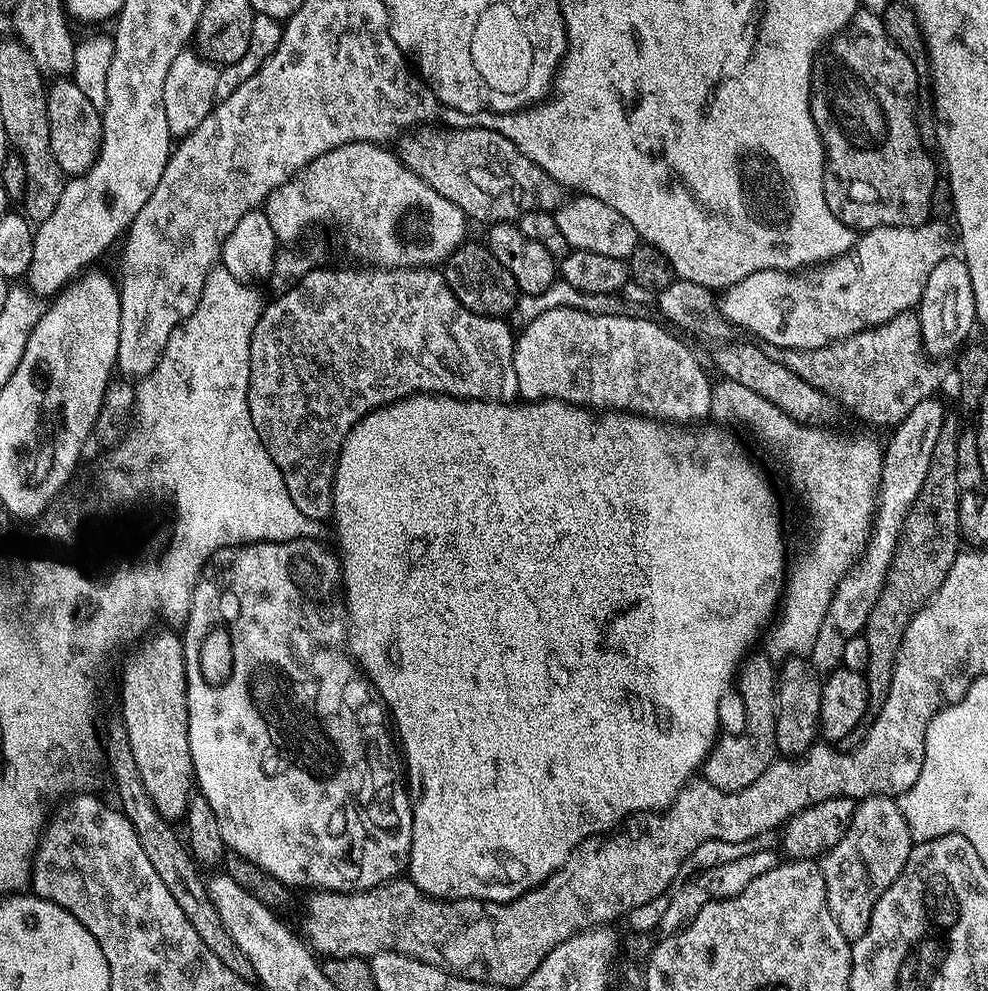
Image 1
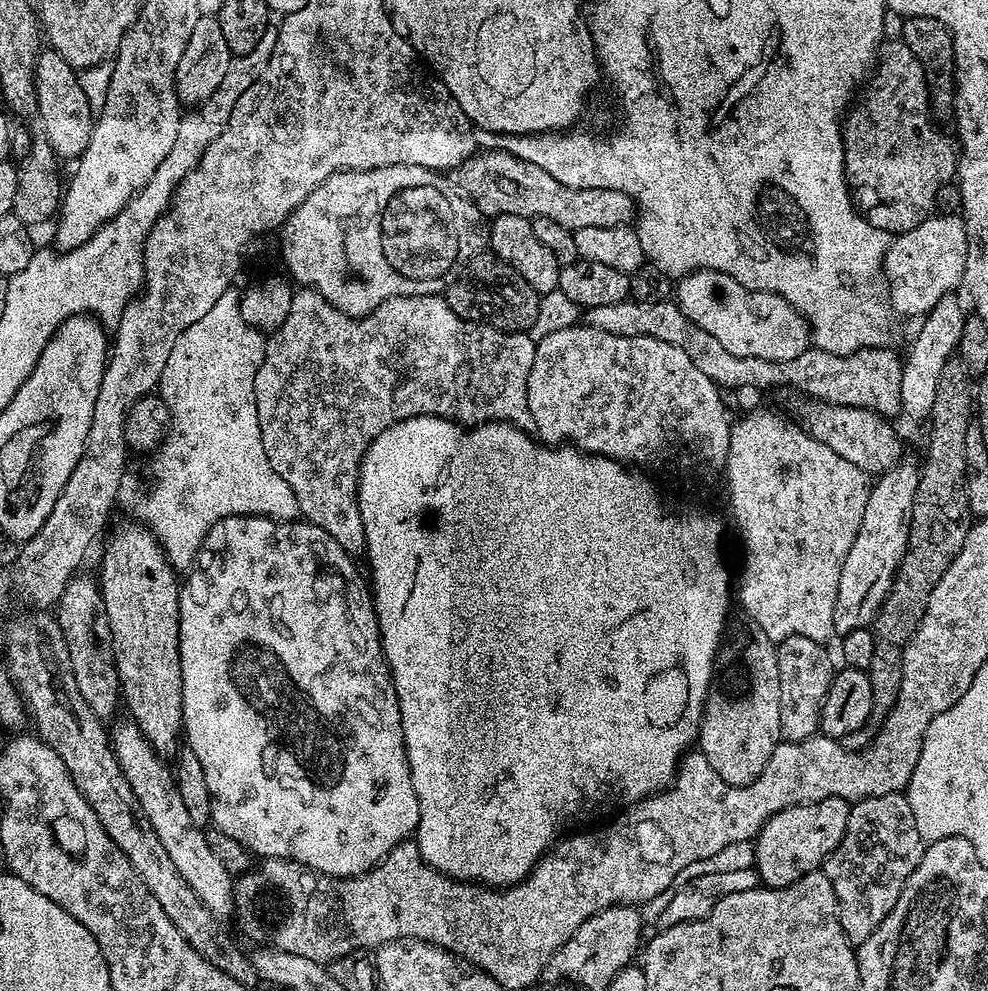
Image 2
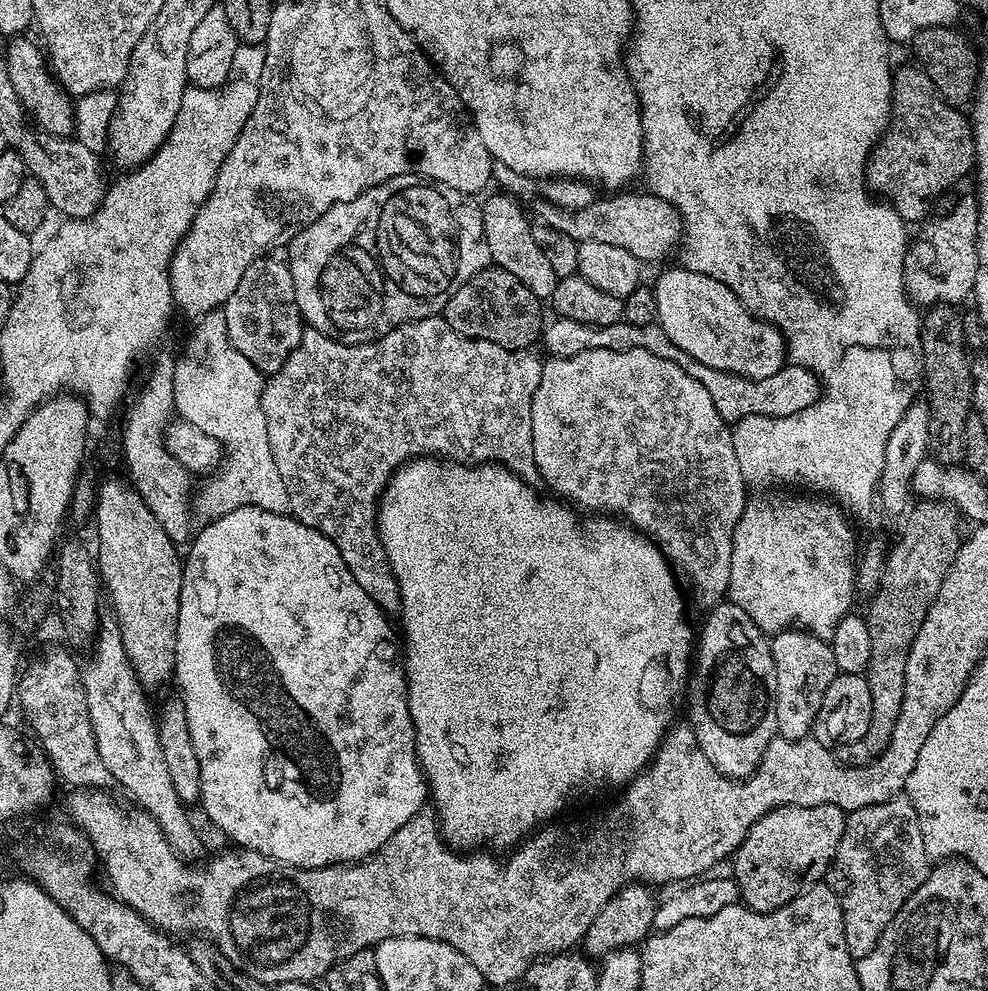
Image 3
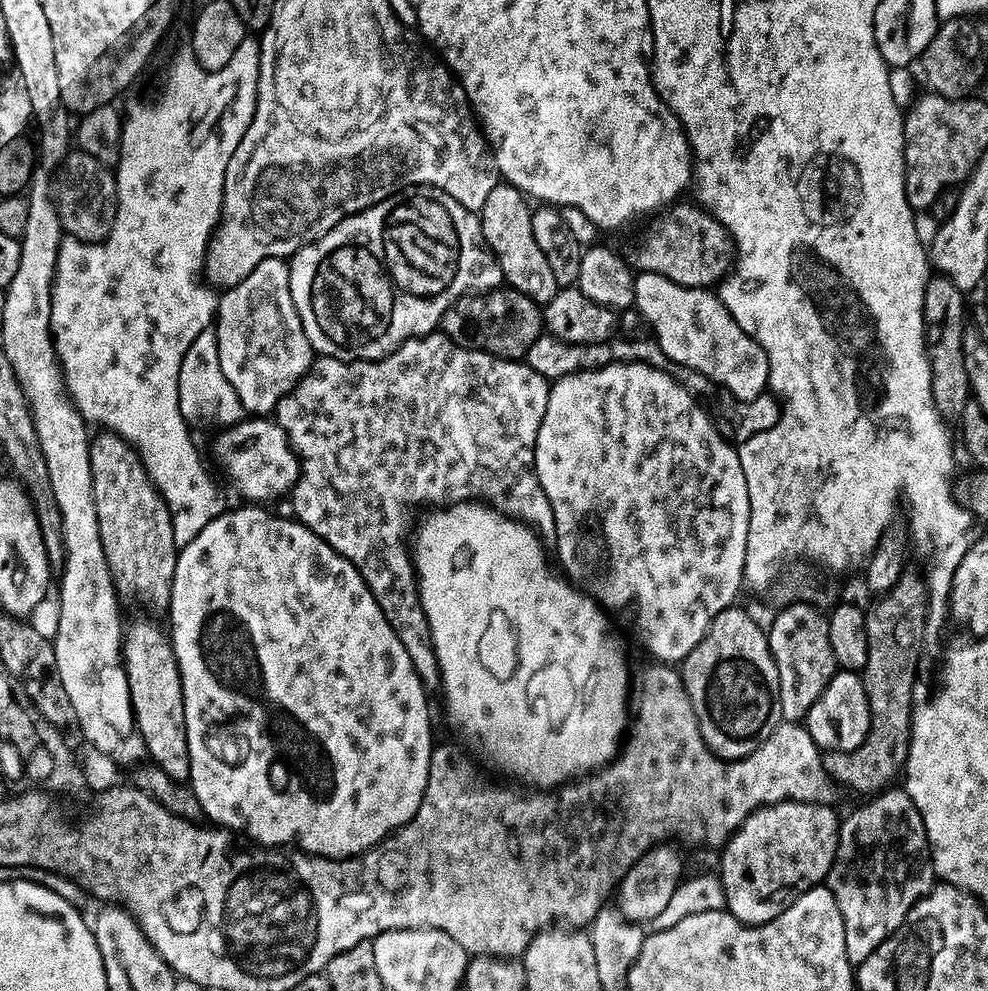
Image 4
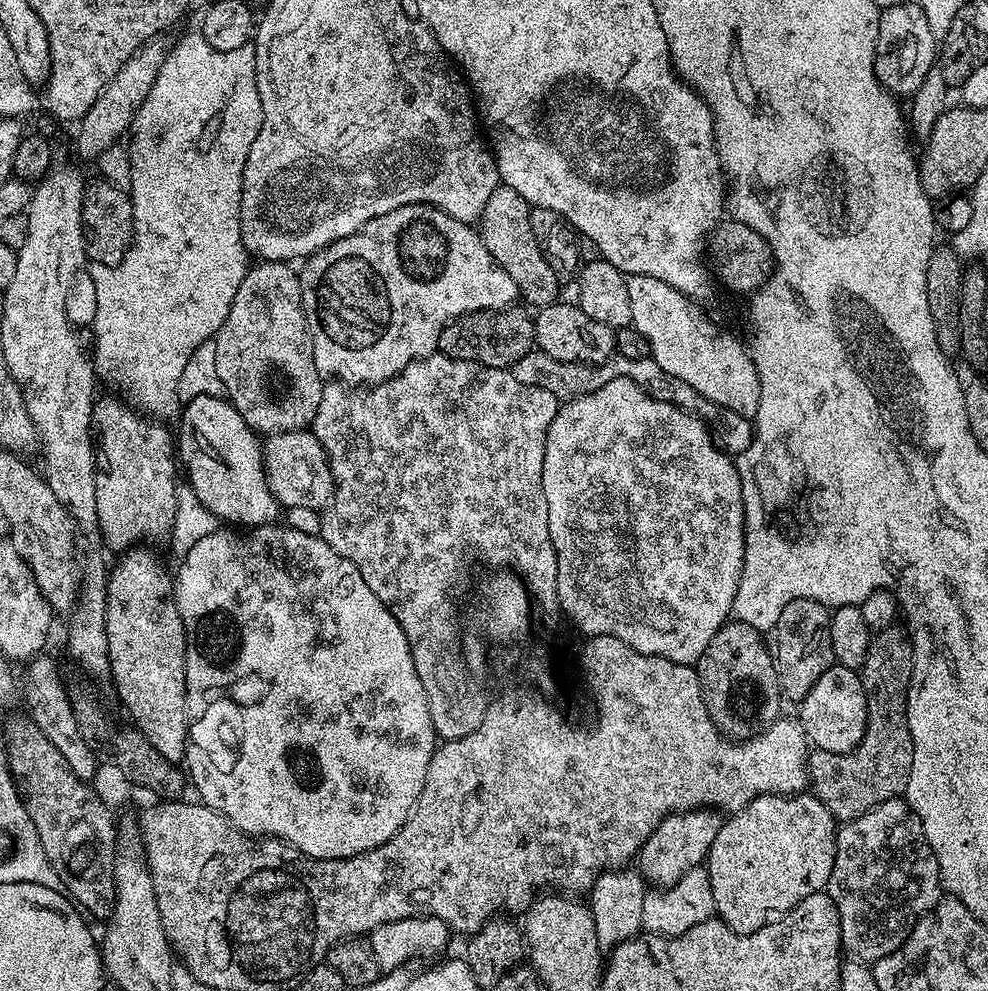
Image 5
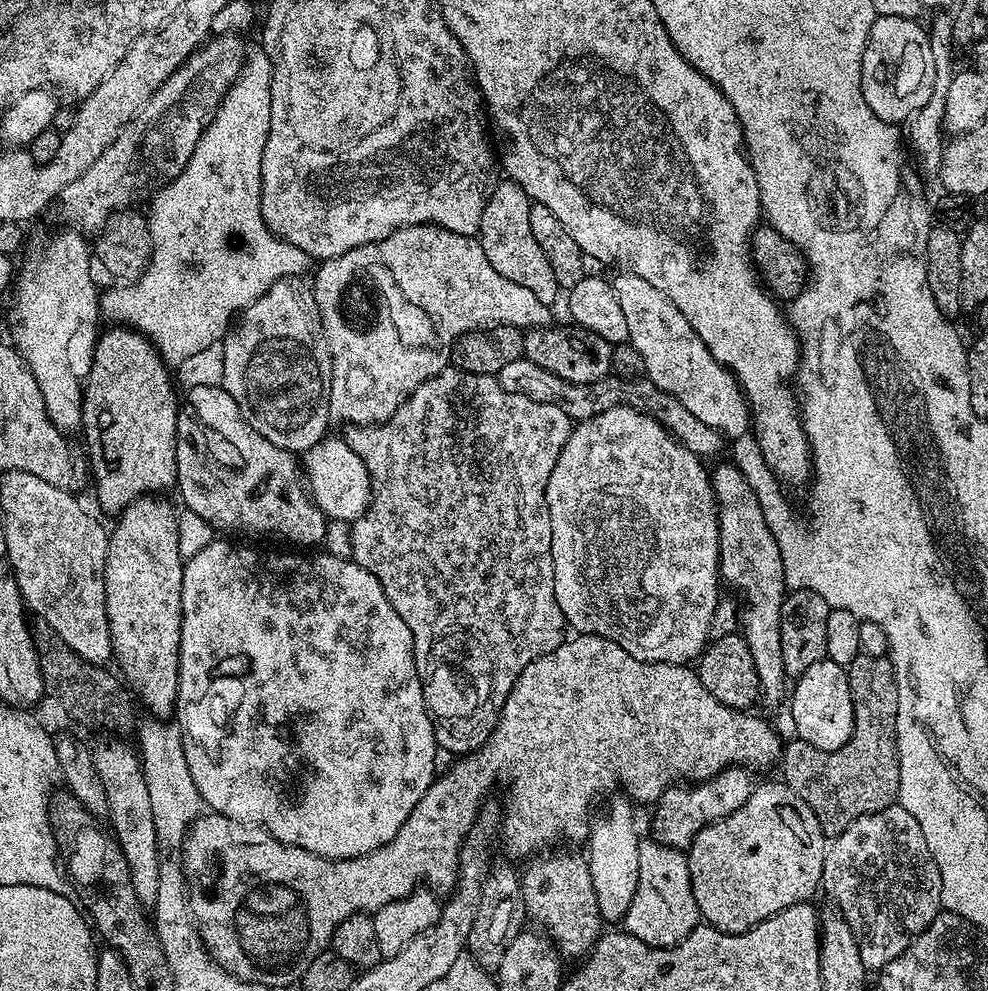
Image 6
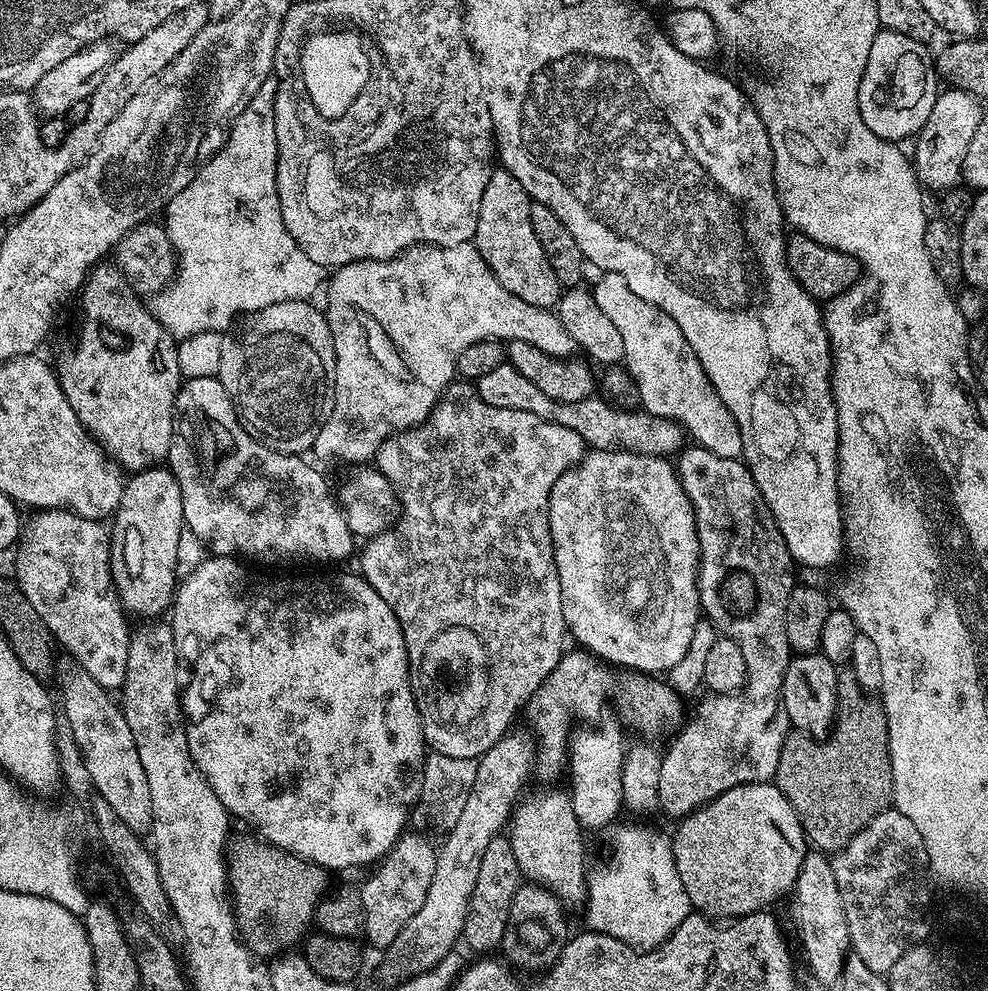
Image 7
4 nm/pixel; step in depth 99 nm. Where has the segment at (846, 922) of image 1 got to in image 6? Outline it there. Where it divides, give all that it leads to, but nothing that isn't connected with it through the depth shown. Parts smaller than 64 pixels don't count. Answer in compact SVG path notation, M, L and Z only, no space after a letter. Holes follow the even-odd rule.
M899 803L891 804L886 810L854 818L842 834L831 837L824 859L822 888L825 893L828 891L827 899L842 910L846 922L850 922L850 930L858 942L858 954L862 954L862 962L869 970L879 970L894 962L894 958L905 952L942 910L942 878L938 874L938 862L934 862L930 846L926 846L922 826L918 826L914 814L901 808Z

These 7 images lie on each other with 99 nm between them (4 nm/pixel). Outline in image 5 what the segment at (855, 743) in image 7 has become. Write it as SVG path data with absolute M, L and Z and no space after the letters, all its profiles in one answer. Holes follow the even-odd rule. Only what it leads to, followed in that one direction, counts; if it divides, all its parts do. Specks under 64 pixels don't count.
M903 627L883 628L875 633L866 654L866 662L858 669L862 690L866 690L866 734L853 752L834 754L812 750L808 753L808 779L811 795L823 802L837 822L847 822L866 814L882 802L903 797L908 791L912 765L912 739L908 725L908 687L912 681L912 641Z

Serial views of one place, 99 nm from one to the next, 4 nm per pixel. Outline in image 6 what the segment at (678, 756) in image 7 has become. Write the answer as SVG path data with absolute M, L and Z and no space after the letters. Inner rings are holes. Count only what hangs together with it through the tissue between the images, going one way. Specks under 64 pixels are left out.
M727 462L727 463L728 464L720 464L720 465L718 465L716 469L713 467L711 469L711 472L710 472L710 475L711 475L711 478L712 478L712 489L714 490L714 494L716 495L716 510L720 514L720 579L721 579L721 581L723 581L723 583L725 585L727 585L727 587L728 587L728 584L729 584L729 586L732 587L734 591L741 592L741 594L744 595L744 608L743 608L743 604L742 604L742 611L739 613L739 616L738 616L738 624L739 624L739 627L742 629L742 635L743 635L744 640L750 646L750 654L754 658L754 666L758 670L758 678L760 679L760 687L762 689L763 699L765 701L768 699L770 703L776 704L780 700L780 691L783 690L784 683L786 683L786 677L785 677L785 674L784 674L784 666L782 664L782 630L780 629L780 615L782 614L782 602L784 601L784 598L785 598L785 595L786 595L786 589L784 587L784 563L782 562L782 554L780 553L780 551L778 550L778 546L774 542L774 534L770 534L770 526L766 526L766 514L762 514L762 506L758 506L758 498L754 494L754 490L750 490L750 484L748 482L746 482L746 478L744 477L744 475L742 475L740 473L740 471L738 471L736 469L735 463L732 463L732 462ZM733 766L709 780L666 789L654 805L656 813L652 816L651 839L657 844L687 850L703 828L726 818L734 810L738 810L738 806L742 806L746 798L750 798L754 787L752 776L753 773L749 769Z

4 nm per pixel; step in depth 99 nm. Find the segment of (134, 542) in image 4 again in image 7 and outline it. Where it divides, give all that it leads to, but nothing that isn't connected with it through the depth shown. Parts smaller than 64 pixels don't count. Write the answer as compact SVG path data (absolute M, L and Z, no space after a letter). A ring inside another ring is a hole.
M101 262L96 265L88 274L87 280L84 281L83 288L79 289L80 296L80 333L76 336L76 345L65 354L60 360L60 365L55 365L54 371L60 381L62 390L66 394L66 402L70 402L70 406L74 410L74 414L78 414L78 422L82 422L82 426L88 431L96 443L108 453L111 459L120 465L125 473L131 474L141 472L147 468L154 468L163 465L168 459L168 451L170 450L170 442L172 441L172 415L176 409L176 396L180 393L182 377L180 367L178 366L178 350L176 349L177 337L164 329L158 322L158 318L154 318L151 307L137 293L132 291L132 287L128 284L120 269L112 262Z

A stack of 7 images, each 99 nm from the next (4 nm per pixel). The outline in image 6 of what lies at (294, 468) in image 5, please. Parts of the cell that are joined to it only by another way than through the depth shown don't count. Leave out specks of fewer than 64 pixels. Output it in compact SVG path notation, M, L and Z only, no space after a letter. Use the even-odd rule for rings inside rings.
M325 438L319 440L314 446L310 446L302 454L302 476L306 481L306 491L313 504L324 511L329 521L345 520L351 522L356 520L368 509L368 502L372 499L372 483L366 470L366 466L342 438Z

